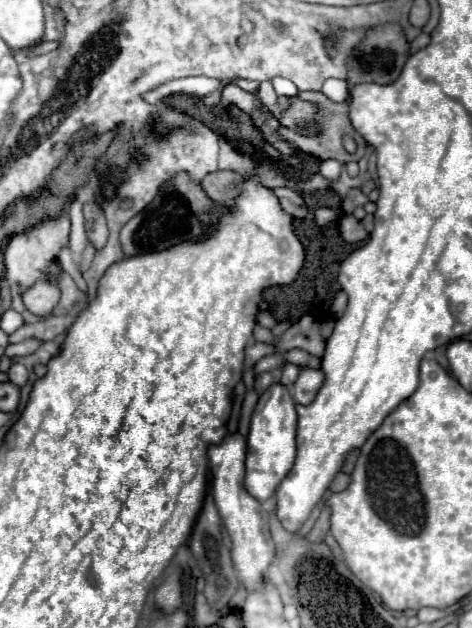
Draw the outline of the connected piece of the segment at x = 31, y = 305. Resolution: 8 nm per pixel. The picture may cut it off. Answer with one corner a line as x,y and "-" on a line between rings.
38,279
26,293
24,293
24,305
34,315
50,315
54,305
60,299
60,291
56,281
44,281

